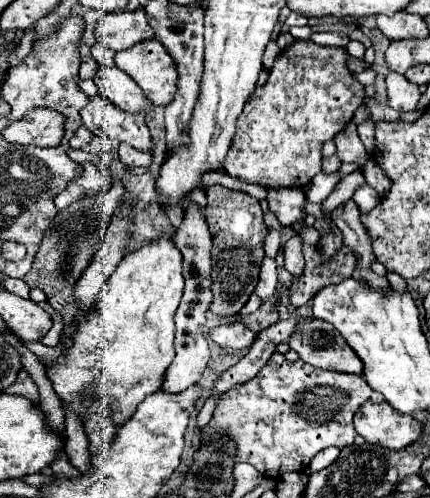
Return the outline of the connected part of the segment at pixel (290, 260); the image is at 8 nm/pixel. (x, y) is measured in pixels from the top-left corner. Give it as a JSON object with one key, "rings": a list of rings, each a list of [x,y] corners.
{"rings":[[[292,236],[292,238],[284,244],[282,252],[284,252],[284,268],[286,268],[290,274],[294,274],[294,276],[302,274],[302,270],[304,270],[302,240],[300,240],[298,236]]]}

